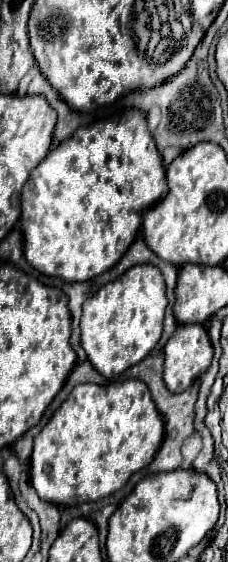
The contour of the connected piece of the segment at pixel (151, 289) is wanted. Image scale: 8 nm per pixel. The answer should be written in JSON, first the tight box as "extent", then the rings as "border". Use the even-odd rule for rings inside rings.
{"extent":[81,265,167,379],"border":[[[155,265],[129,267],[125,275],[101,287],[83,303],[81,345],[91,365],[107,379],[113,379],[145,359],[161,339],[167,309],[165,279]]]}

